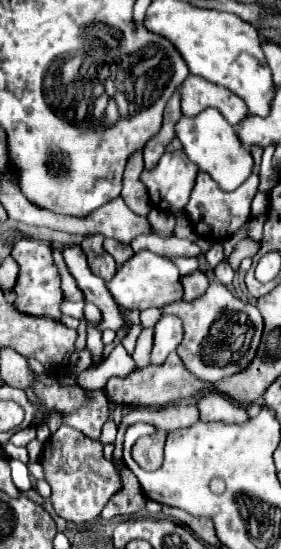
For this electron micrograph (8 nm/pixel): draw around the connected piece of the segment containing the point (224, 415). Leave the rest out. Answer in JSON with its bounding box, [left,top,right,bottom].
[198,391,248,423]

